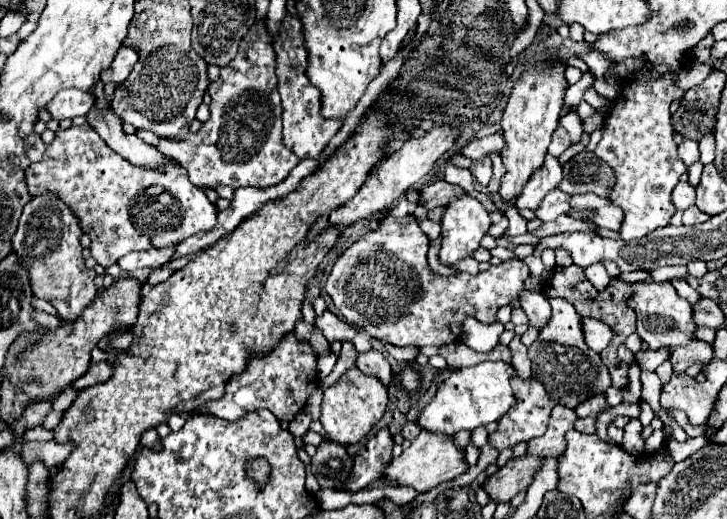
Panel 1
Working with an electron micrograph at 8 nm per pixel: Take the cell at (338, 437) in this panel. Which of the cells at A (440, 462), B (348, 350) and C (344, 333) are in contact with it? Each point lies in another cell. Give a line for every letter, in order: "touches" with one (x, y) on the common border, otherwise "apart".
A: apart
B: touches (339, 379)
C: apart

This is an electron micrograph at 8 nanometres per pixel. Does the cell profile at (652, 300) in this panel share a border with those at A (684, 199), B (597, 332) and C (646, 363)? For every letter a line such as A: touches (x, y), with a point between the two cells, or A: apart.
A: apart
B: apart
C: touches (660, 348)

